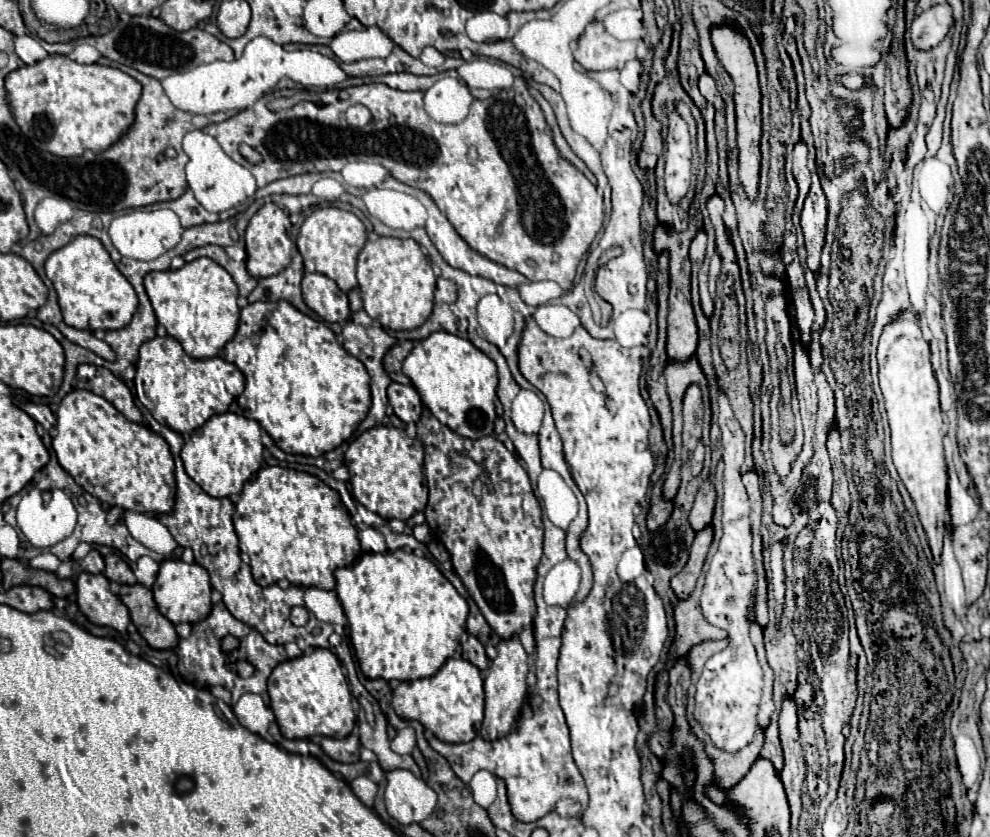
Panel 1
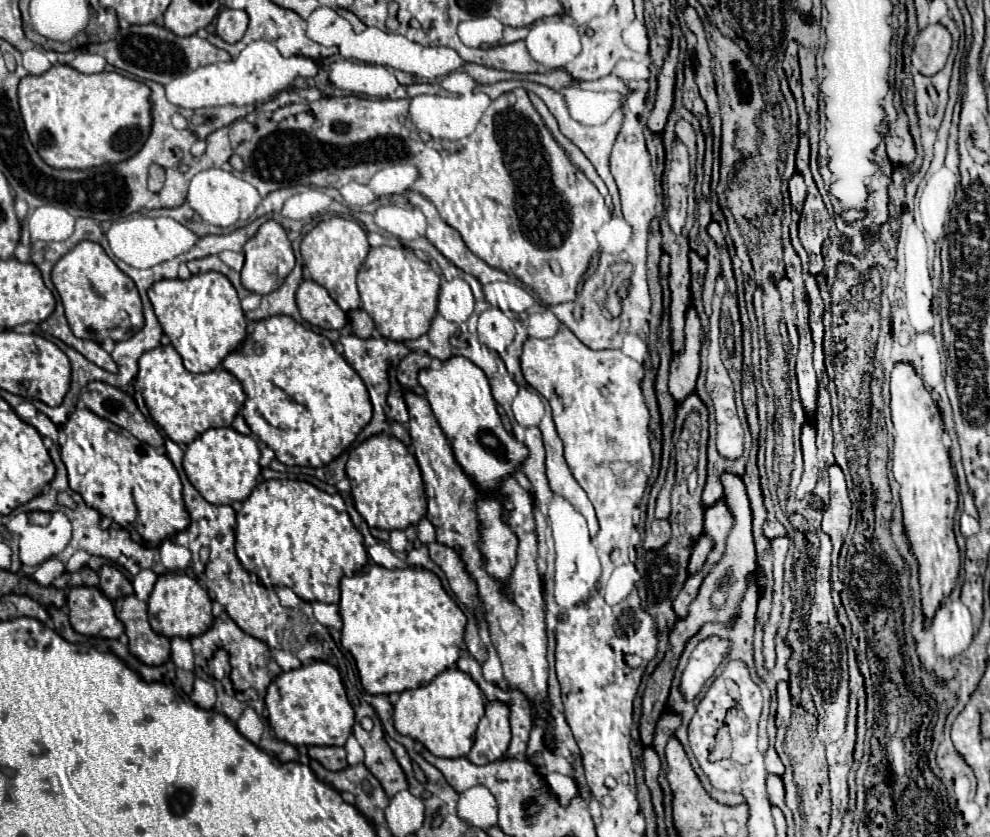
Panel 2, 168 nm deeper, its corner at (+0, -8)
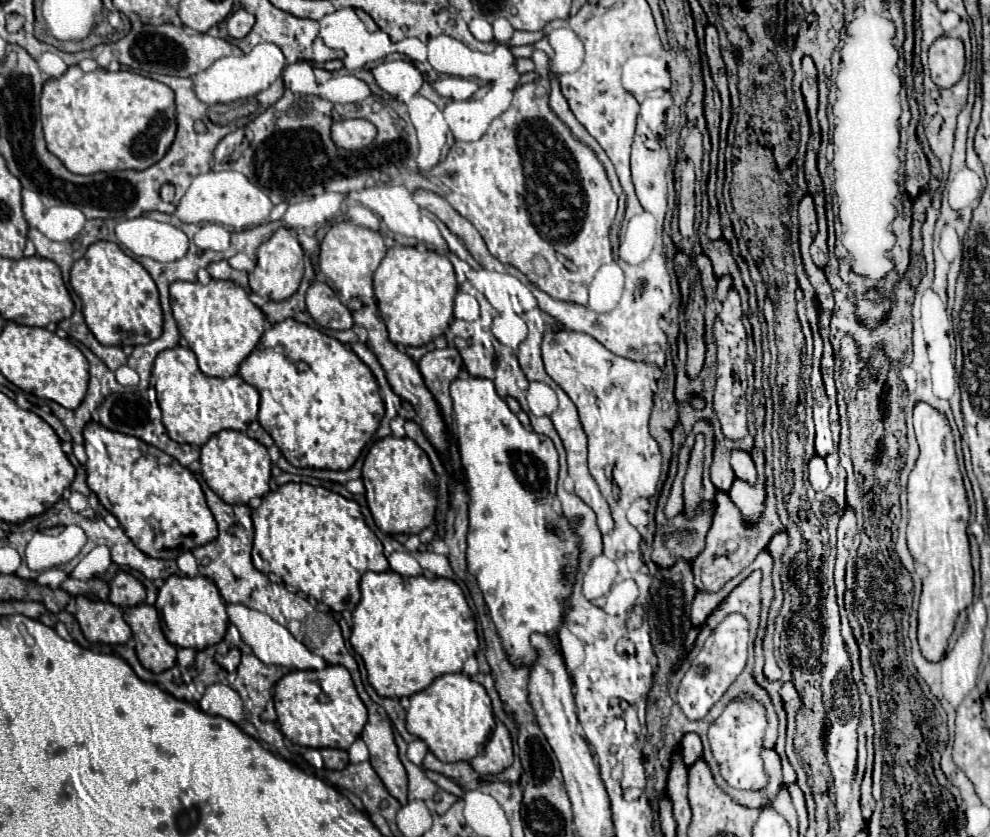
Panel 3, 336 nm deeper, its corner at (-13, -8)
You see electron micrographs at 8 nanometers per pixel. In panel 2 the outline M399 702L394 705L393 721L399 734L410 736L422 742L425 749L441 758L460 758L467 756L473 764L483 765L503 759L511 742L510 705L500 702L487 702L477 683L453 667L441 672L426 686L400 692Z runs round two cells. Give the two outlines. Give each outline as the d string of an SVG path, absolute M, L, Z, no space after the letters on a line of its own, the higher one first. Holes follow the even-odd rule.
M458 667L449 668L426 686L407 689L400 694L393 712L394 726L399 734L419 740L431 754L441 758L460 758L469 754L487 702L471 676Z
M486 702L473 747L467 758L478 765L503 759L508 752L511 738L510 705Z

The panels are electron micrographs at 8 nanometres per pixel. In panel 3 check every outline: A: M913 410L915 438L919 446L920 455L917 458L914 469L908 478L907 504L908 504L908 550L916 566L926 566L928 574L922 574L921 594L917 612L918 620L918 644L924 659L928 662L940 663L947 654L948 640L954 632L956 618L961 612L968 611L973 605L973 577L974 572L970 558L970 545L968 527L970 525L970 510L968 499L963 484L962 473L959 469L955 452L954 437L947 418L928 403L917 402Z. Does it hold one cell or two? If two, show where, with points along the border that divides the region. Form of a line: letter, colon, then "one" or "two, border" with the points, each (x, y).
A: one

